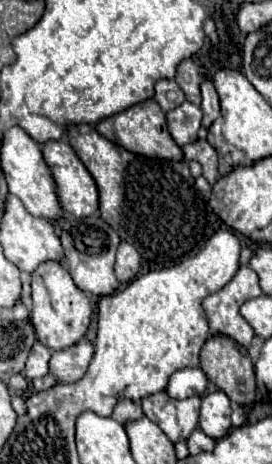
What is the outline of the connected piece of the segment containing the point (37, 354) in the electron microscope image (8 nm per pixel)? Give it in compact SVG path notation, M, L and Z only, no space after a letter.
M36 342L30 350L30 356L28 356L28 362L26 362L26 368L24 368L24 376L28 380L36 380L36 378L42 378L48 374L48 360L50 360L50 350Z

